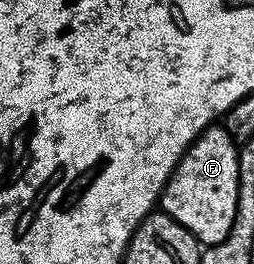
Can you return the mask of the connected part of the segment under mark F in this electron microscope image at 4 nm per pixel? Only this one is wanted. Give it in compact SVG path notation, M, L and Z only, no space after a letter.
M215 124L202 131L200 137L184 152L184 156L176 164L168 184L162 190L161 209L172 216L192 236L198 238L203 247L215 246L232 228L232 220L236 216L236 196L238 195L238 146L228 136L225 125Z

